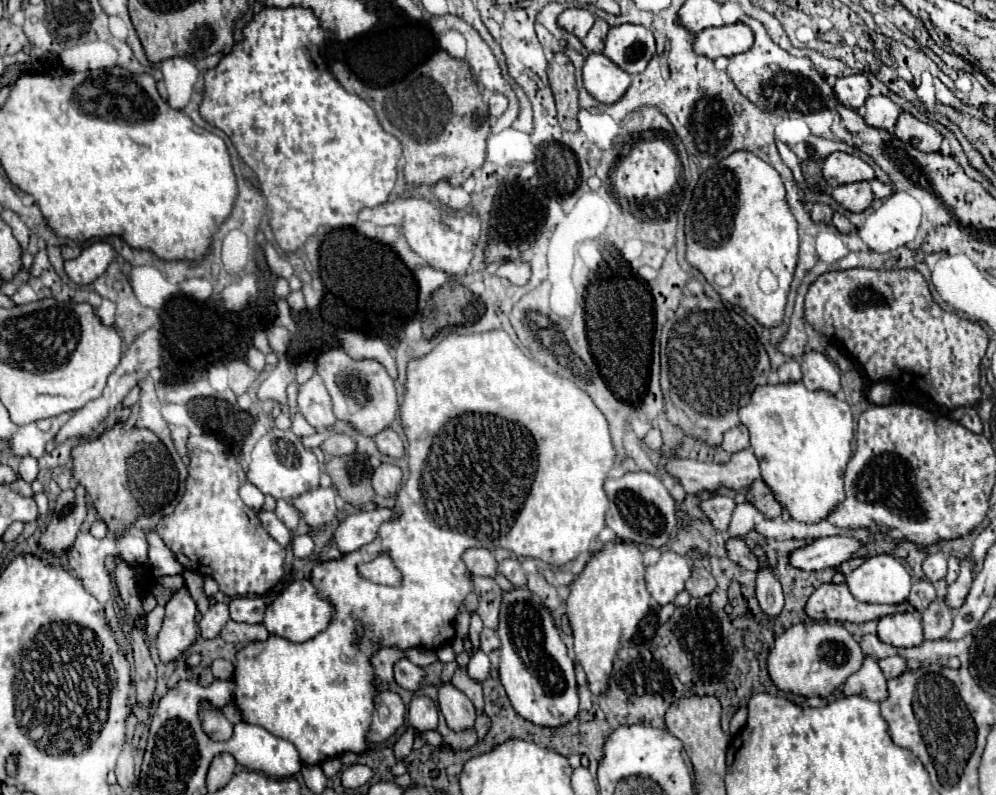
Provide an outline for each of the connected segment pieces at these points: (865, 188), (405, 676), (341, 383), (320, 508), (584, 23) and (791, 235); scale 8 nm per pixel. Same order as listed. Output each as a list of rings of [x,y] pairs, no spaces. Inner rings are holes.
[[[854,182],[846,186],[836,186],[832,190],[832,198],[850,212],[864,212],[874,202],[870,182]]]
[[[402,658],[396,662],[394,666],[394,680],[398,686],[410,690],[410,692],[416,692],[422,684],[422,678],[424,678],[424,670],[416,664],[412,664],[410,660]]]
[[[332,348],[318,356],[316,360],[316,372],[322,376],[330,396],[334,414],[338,420],[350,422],[358,432],[364,436],[376,436],[384,428],[388,428],[396,416],[396,388],[394,380],[388,376],[382,364],[374,360],[352,360],[344,350]]]
[[[330,486],[330,488],[308,490],[304,496],[294,498],[292,502],[312,528],[320,528],[324,524],[330,524],[338,516],[334,500],[336,500],[336,490]]]
[[[568,8],[560,14],[560,26],[566,32],[576,34],[580,40],[590,32],[592,24],[594,24],[594,14],[586,8]]]
[[[738,150],[700,174],[690,208],[686,212],[686,260],[704,274],[708,284],[722,296],[722,300],[730,302],[732,306],[740,306],[758,324],[772,328],[782,322],[786,296],[798,260],[796,226],[798,224],[786,204],[786,190],[780,174],[756,154]],[[766,272],[770,272],[770,282],[762,280],[762,274]]]

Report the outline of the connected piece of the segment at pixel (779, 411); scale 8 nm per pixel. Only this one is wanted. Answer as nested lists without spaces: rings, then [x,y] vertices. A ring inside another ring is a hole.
[[[802,382],[764,384],[756,386],[750,404],[740,408],[740,420],[750,432],[750,444],[760,460],[762,480],[772,488],[776,500],[790,512],[794,520],[818,522],[824,520],[836,504],[844,500],[844,470],[852,456],[854,418],[846,400],[836,398],[826,390],[808,390]]]

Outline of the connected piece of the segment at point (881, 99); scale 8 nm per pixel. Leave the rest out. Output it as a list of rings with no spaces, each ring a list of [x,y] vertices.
[[[884,94],[870,96],[864,106],[866,106],[864,120],[868,120],[868,124],[872,124],[876,128],[884,128],[888,132],[894,130],[896,120],[898,120],[898,116],[902,112],[902,108]]]

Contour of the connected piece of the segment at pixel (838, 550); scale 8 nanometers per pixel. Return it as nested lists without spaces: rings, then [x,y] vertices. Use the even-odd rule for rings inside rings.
[[[850,536],[820,538],[814,544],[792,552],[790,562],[800,570],[822,570],[828,566],[838,566],[864,546],[866,544],[862,540]]]

